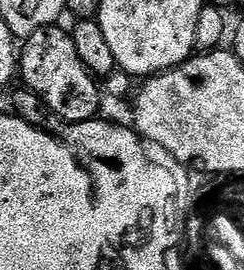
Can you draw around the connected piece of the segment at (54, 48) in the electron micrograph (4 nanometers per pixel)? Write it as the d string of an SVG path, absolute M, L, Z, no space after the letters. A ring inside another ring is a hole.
M51 23L35 35L24 38L19 49L19 77L22 77L24 88L29 89L39 99L43 99L45 108L54 118L62 117L65 123L75 121L92 121L98 116L103 102L103 89L98 78L83 67L79 51L73 42L72 32L68 28L60 29L57 23Z

